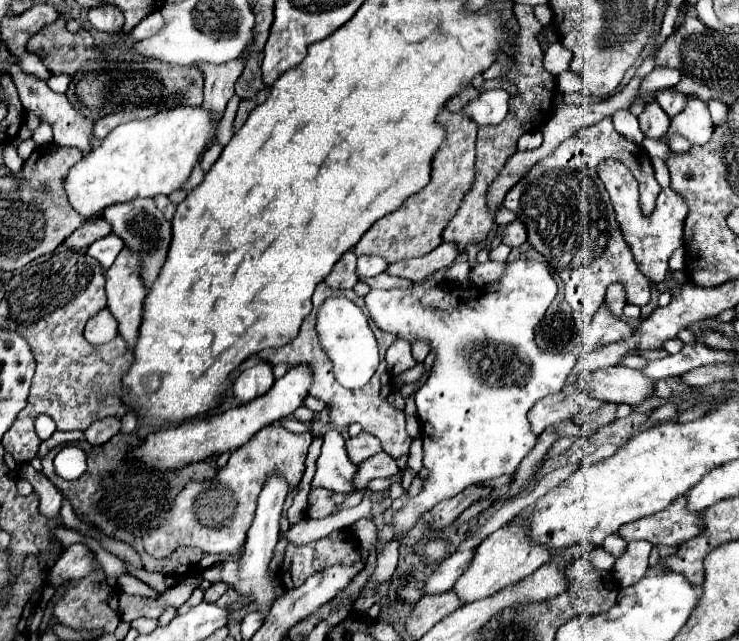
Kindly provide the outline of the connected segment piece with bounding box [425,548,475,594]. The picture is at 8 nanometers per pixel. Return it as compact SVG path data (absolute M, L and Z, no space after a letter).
M469 548L445 558L439 564L439 568L427 578L425 594L439 594L439 592L449 590L455 584L455 580L469 568L473 556L475 556L475 548Z

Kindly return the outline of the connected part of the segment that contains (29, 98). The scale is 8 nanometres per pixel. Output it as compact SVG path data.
M17 66L11 70L11 74L13 74L13 82L15 82L17 90L19 90L19 98L21 98L23 106L25 106L29 112L37 114L37 118L41 118L41 122L47 122L47 124L53 128L53 140L55 140L57 144L75 146L75 148L79 148L79 150L83 152L83 156L87 156L87 154L91 152L93 120L87 118L87 116L83 116L81 112L77 112L77 110L69 104L67 96L55 94L55 92L47 86L47 82L37 80L35 76L25 74L25 72L23 72L21 68L17 68Z

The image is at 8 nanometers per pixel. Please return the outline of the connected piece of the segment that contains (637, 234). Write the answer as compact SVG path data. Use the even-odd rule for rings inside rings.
M613 158L603 160L597 166L597 174L603 180L603 184L607 186L609 194L611 194L611 202L615 206L615 212L617 212L617 218L619 218L619 226L623 230L623 236L627 238L627 244L631 246L631 250L635 254L635 260L639 260L639 268L655 284L661 282L665 278L665 272L669 270L667 262L669 262L671 254L679 246L683 246L683 222L685 222L685 216L687 216L687 210L689 210L687 204L671 188L665 188L665 190L661 190L661 194L657 198L655 212L645 218L641 214L641 208L637 206L635 178L633 178L633 174L621 162L617 162Z

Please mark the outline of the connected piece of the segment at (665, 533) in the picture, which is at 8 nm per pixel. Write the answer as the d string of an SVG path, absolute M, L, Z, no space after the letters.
M687 496L673 502L667 510L639 518L639 522L629 522L619 528L619 536L625 540L647 540L655 546L667 544L677 546L685 540L695 538L703 532L701 512L687 508Z

